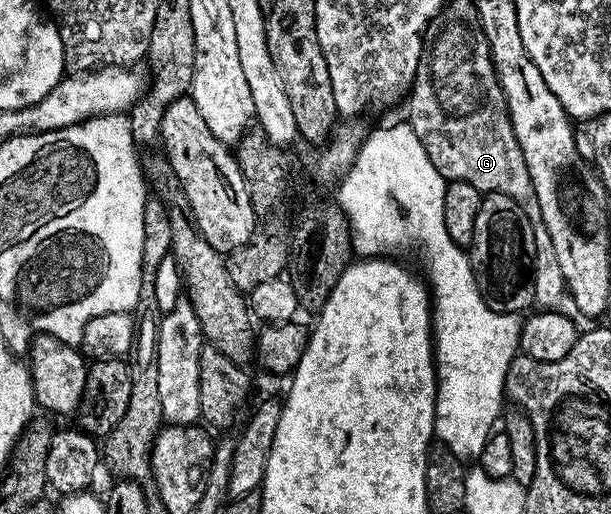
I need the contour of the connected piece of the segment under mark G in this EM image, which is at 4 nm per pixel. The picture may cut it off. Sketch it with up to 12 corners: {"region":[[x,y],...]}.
{"region":[[431,38],[407,124],[445,182],[510,195],[534,227],[534,302],[565,300],[488,40]]}

